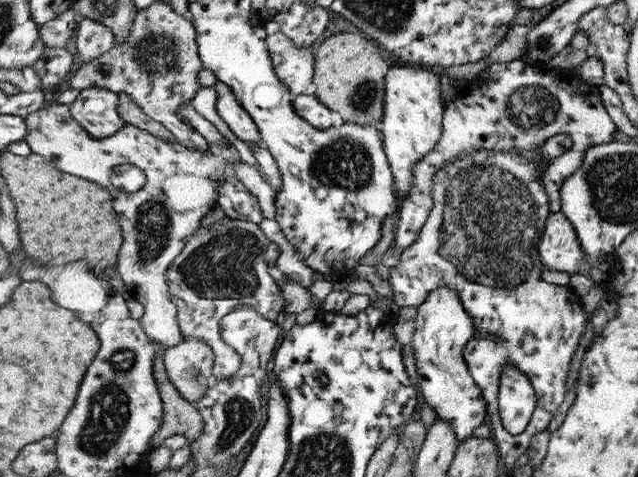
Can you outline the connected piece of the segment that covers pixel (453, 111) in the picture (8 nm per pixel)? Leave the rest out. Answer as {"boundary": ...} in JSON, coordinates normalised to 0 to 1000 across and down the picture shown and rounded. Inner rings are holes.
{"boundary":[[[823,126],[771,134],[748,166],[723,168],[713,184],[715,201],[701,216],[694,239],[693,291],[676,323],[652,342],[646,398],[641,409],[629,415],[616,512],[622,530],[655,505],[655,493],[674,455],[680,434],[677,392],[683,358],[702,342],[718,338],[721,325],[734,323],[741,331],[751,312],[834,325],[861,289],[889,281],[898,294],[897,306],[886,323],[862,333],[850,354],[848,371],[861,407],[864,438],[876,444],[879,386],[911,350],[925,308],[958,296],[958,283],[967,275],[933,182],[923,178],[914,187],[914,178],[901,174],[901,166],[882,153],[882,145],[861,143],[854,134],[839,136]]]}

